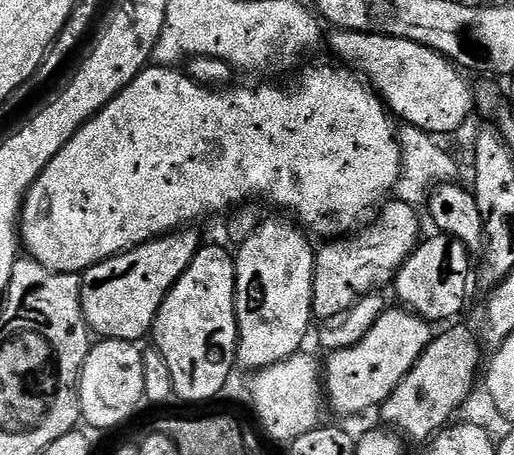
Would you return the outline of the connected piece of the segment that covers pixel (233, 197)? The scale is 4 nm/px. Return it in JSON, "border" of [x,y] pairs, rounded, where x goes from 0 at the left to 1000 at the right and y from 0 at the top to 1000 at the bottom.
{"border":[[[623,141],[617,149],[595,152],[586,163],[584,178],[562,202],[551,202],[545,193],[506,193],[496,202],[490,193],[459,193],[461,189],[414,198],[381,185],[356,156],[337,154],[333,147],[282,149],[261,171],[261,180],[247,185],[204,237],[196,237],[177,264],[169,264],[144,292],[136,312],[128,312],[128,321],[121,321],[121,330],[105,338],[89,374],[82,374],[78,389],[62,404],[62,415],[47,435],[47,453],[39,459],[35,486],[35,519],[45,543],[47,536],[54,543],[53,560],[99,598],[156,602],[169,589],[196,580],[200,571],[212,571],[216,563],[228,563],[232,554],[247,554],[249,547],[263,545],[267,536],[282,536],[288,527],[302,527],[305,519],[325,519],[329,510],[364,503],[379,484],[393,481],[403,466],[440,464],[442,468],[477,444],[496,442],[496,431],[516,431],[533,455],[562,457],[564,464],[576,466],[574,481],[609,521],[646,523],[656,512],[677,514],[698,503],[710,490],[708,473],[722,457],[737,459],[743,444],[757,437],[759,424],[776,400],[778,314],[767,297],[767,277],[763,281],[767,264],[747,222],[691,156],[669,145],[654,147],[661,149]]]}

